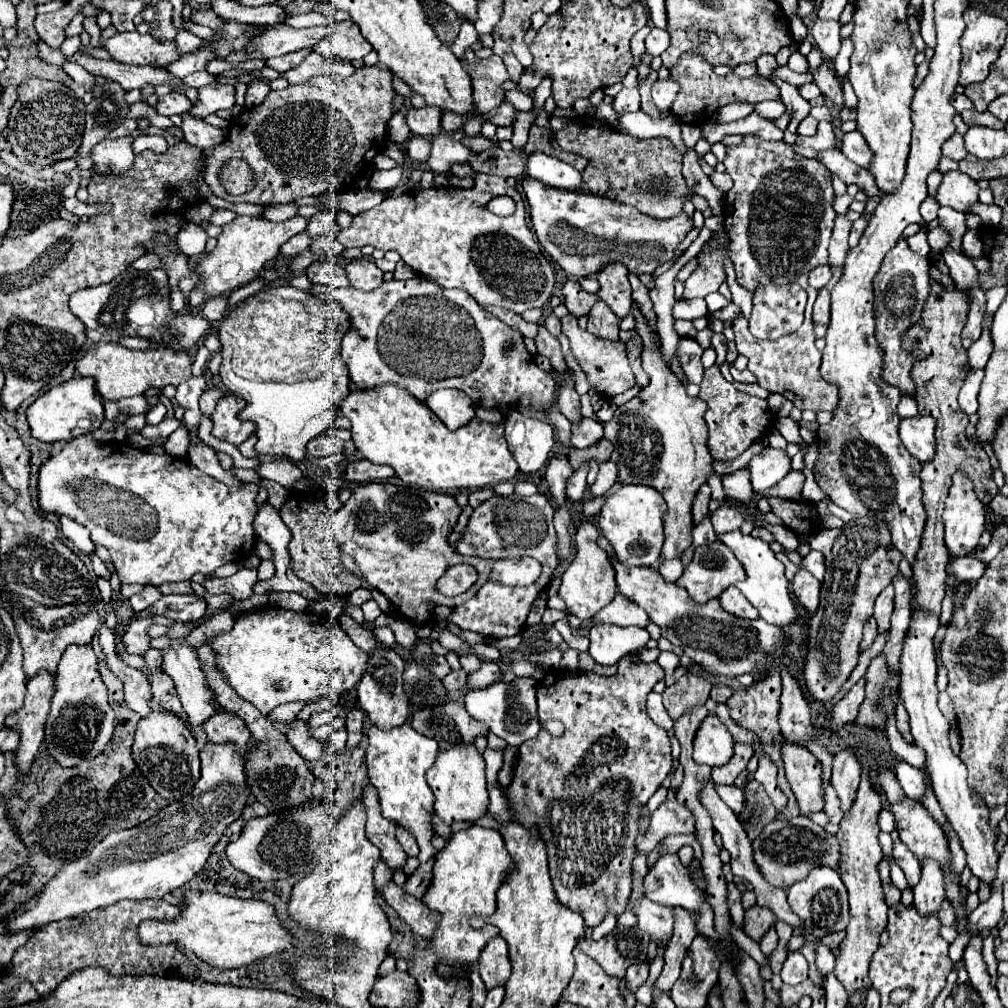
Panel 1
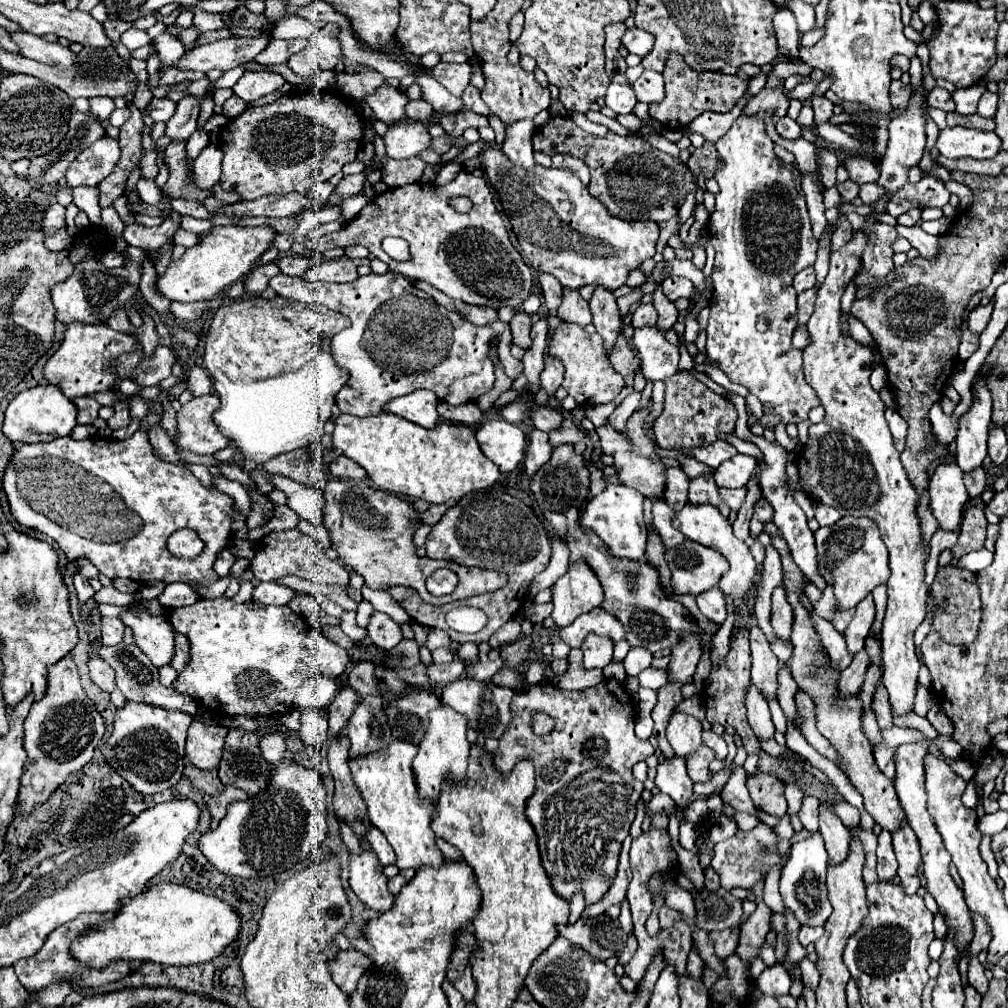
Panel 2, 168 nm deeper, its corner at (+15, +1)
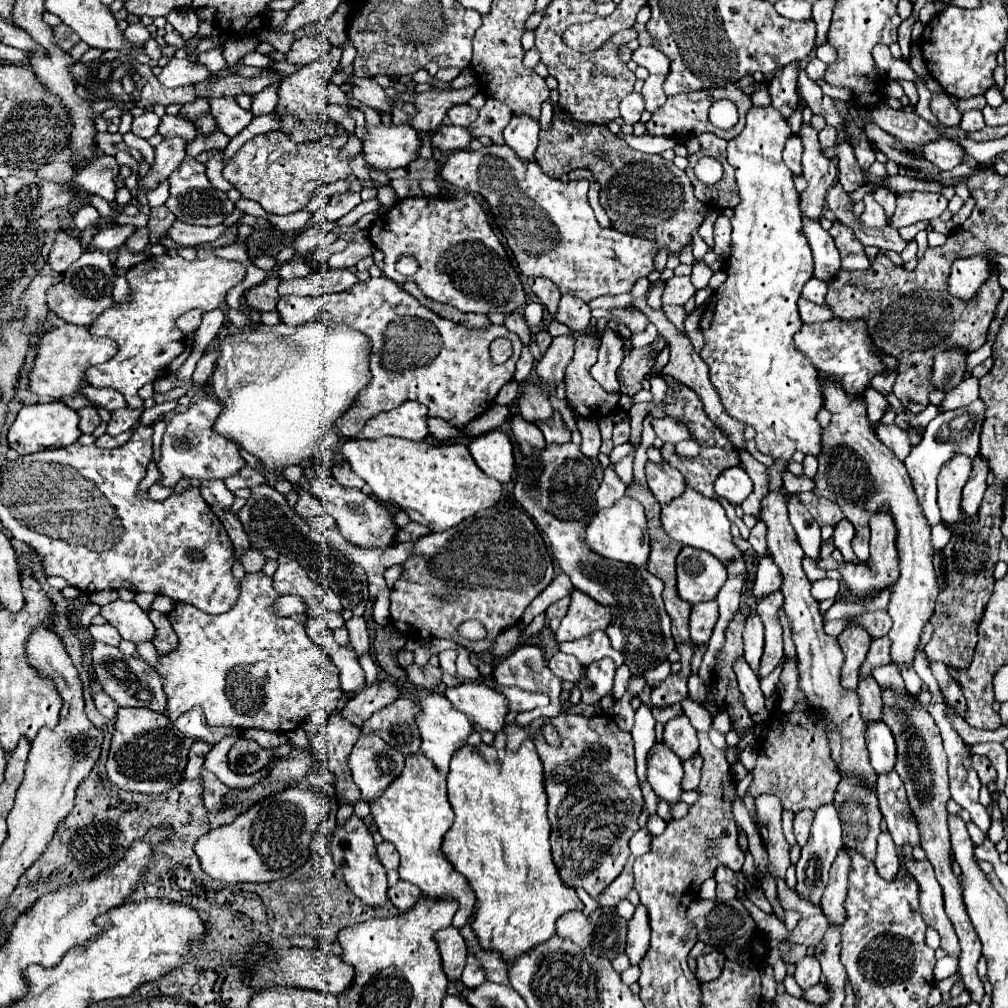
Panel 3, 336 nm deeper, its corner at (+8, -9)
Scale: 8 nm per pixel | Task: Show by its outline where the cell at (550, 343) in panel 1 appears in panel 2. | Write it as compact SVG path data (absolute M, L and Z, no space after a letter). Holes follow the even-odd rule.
M516 313L514 319L510 321L510 329L512 329L512 337L514 337L514 345L522 347L522 349L530 349L532 347L532 339L530 339L530 315L526 313Z

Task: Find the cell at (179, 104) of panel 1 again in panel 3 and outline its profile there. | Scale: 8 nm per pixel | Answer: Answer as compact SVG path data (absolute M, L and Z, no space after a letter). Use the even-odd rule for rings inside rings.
M163 115L161 125L159 125L159 133L163 135L163 139L171 139L171 137L181 137L187 143L191 143L195 139L195 127L191 121L173 117L173 115Z

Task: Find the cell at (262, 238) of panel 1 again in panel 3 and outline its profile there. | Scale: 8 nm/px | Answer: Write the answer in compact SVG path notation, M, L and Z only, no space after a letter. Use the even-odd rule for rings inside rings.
M199 249L193 261L185 261L175 255L147 257L143 263L127 269L127 281L131 299L125 303L113 303L111 309L103 311L89 331L97 337L111 337L119 345L119 353L103 365L87 369L87 383L91 387L111 387L121 391L127 407L143 407L143 399L137 391L145 383L155 383L167 375L169 363L179 357L185 349L185 339L177 339L175 319L189 309L211 311L225 303L227 291L245 279L245 267L237 261L217 257L211 249Z

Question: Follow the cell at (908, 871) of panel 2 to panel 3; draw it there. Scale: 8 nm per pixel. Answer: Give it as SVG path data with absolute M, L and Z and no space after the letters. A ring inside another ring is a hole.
M889 771L887 775L879 775L877 797L879 797L879 809L883 821L887 823L887 829L895 845L903 847L905 843L911 843L913 847L917 847L919 845L917 821L911 815L903 781L895 771Z

